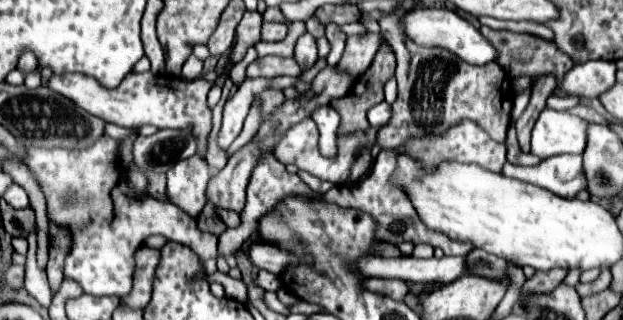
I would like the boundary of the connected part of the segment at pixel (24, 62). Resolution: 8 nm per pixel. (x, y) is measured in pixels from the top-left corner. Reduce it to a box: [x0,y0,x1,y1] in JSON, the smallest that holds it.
[18,52,38,74]

